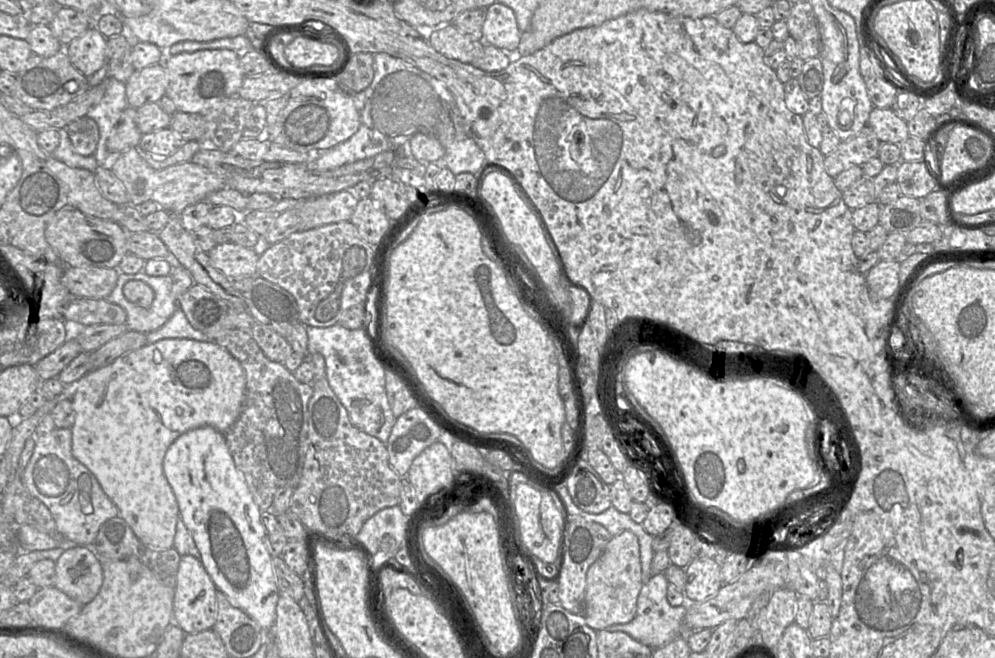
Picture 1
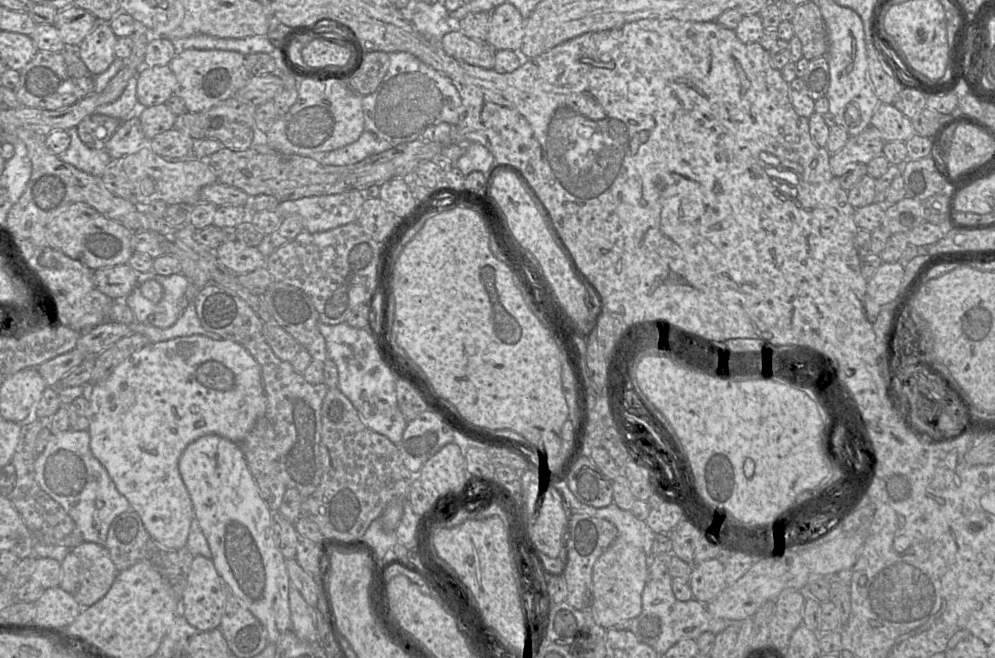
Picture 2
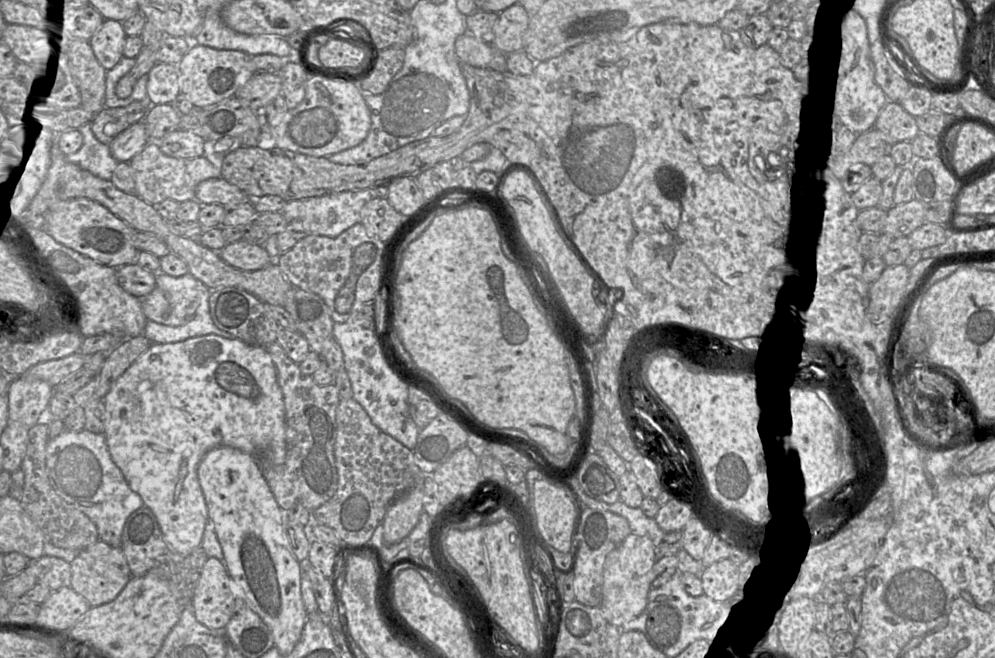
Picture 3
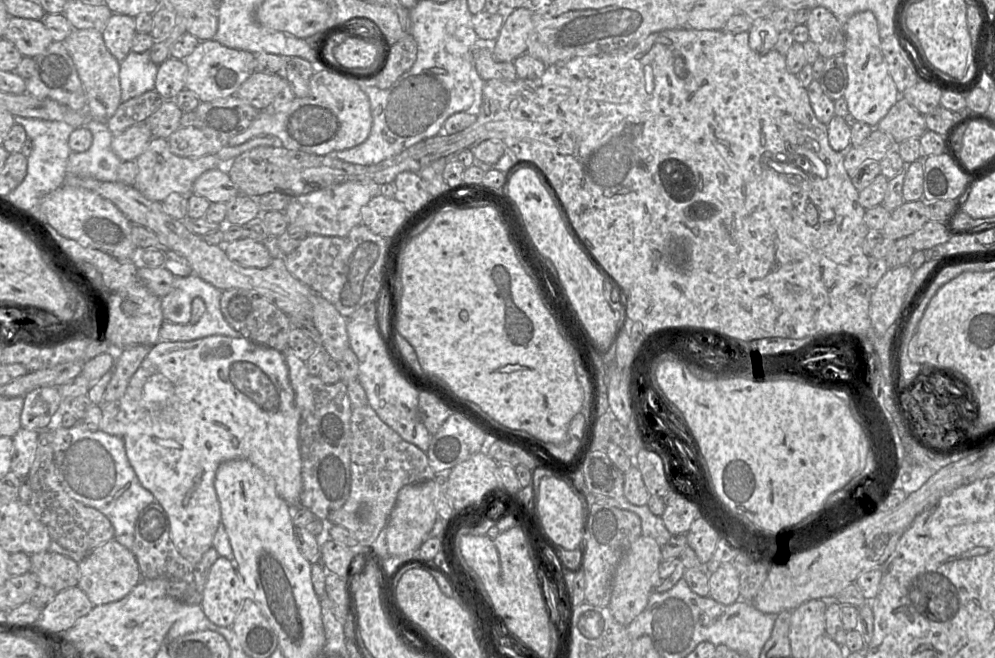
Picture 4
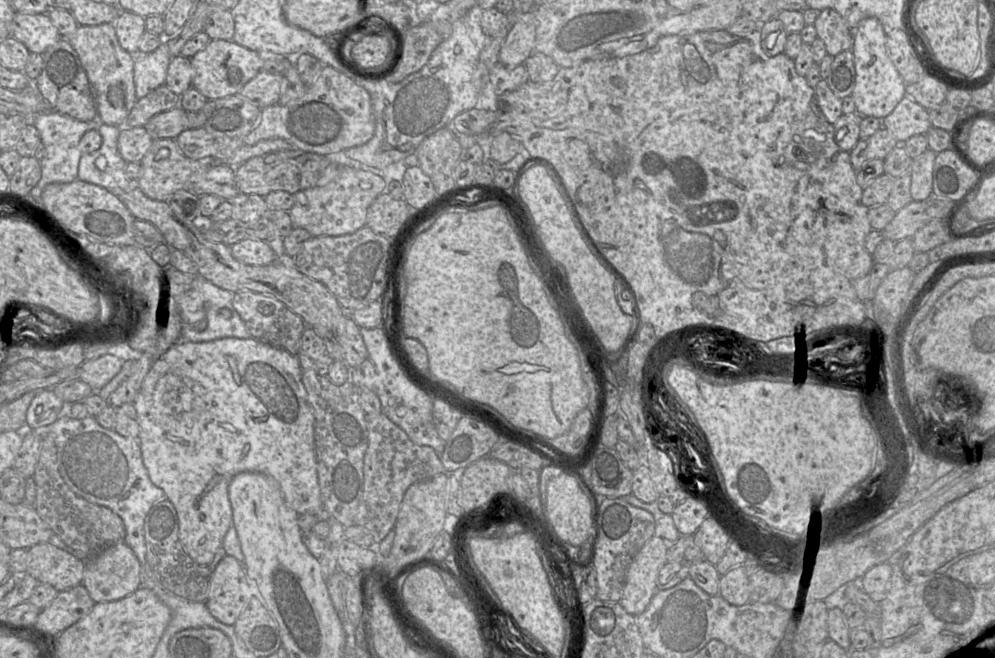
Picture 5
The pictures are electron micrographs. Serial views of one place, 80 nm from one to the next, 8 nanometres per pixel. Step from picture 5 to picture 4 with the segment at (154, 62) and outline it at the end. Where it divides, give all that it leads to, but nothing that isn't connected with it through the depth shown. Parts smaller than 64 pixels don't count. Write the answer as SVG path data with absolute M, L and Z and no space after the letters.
M130 51L120 62L119 80L122 102L154 90L159 65L152 62L149 51Z

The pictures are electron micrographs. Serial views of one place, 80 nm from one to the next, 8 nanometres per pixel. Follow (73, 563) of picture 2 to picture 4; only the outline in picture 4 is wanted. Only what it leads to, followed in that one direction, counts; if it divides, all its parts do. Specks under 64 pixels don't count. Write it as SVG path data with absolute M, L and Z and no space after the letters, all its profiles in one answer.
M114 539L86 554L78 566L79 581L77 586L87 595L94 606L123 599L142 580L133 553Z

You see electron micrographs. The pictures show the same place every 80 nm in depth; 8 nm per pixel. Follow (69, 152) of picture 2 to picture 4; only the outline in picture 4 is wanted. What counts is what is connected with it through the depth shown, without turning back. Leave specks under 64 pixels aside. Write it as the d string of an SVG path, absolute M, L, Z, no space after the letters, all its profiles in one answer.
M90 119L81 127L86 127L92 133L92 144L85 152L70 154L67 174L118 182L117 171L122 161L112 151L113 135L106 123Z

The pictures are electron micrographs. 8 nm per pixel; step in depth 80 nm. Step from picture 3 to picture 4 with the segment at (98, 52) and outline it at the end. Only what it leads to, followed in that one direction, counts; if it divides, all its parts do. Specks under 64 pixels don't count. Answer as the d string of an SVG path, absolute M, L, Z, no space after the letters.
M112 14L102 29L105 46L119 62L131 51L135 34L135 17L122 14Z

